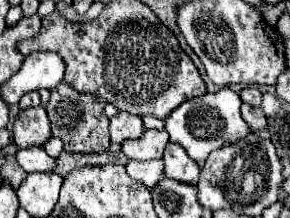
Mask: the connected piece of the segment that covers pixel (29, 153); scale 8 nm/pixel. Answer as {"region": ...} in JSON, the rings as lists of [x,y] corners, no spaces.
{"region":[[[28,147],[28,149],[18,149],[16,151],[16,161],[26,173],[34,171],[54,171],[56,159],[46,155],[42,147]]]}

